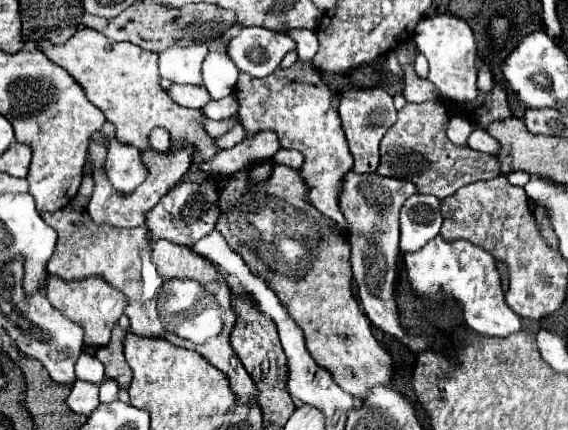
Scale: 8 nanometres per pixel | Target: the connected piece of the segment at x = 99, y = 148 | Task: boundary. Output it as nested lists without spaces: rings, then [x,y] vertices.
[[[99,141],[95,143],[89,143],[89,153],[93,157],[93,181],[95,181],[95,189],[93,189],[93,195],[91,195],[91,201],[87,205],[87,211],[91,215],[93,221],[97,223],[109,223],[109,225],[115,225],[115,227],[139,227],[143,221],[145,221],[145,213],[151,211],[157,201],[171,189],[175,187],[181,177],[189,171],[189,165],[193,161],[193,145],[191,143],[183,143],[179,149],[175,149],[173,153],[169,155],[163,155],[163,153],[157,153],[157,151],[143,151],[141,153],[141,161],[145,165],[145,169],[149,171],[147,179],[131,193],[131,195],[121,195],[119,191],[113,189],[113,185],[109,183],[107,179],[107,173],[105,173],[105,157],[107,157],[107,145],[99,145]]]

